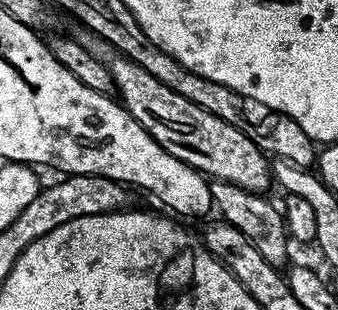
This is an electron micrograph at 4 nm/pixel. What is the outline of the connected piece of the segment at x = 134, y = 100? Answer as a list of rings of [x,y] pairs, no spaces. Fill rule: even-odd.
[[[81,29],[79,33],[75,35],[76,42],[82,44],[91,55],[107,63],[113,89],[117,92],[121,105],[166,152],[205,177],[236,184],[247,191],[263,194],[268,192],[267,189],[272,185],[271,163],[248,136],[227,124],[221,117],[214,116],[184,96],[179,96],[124,55],[115,54],[113,47],[93,32]]]

